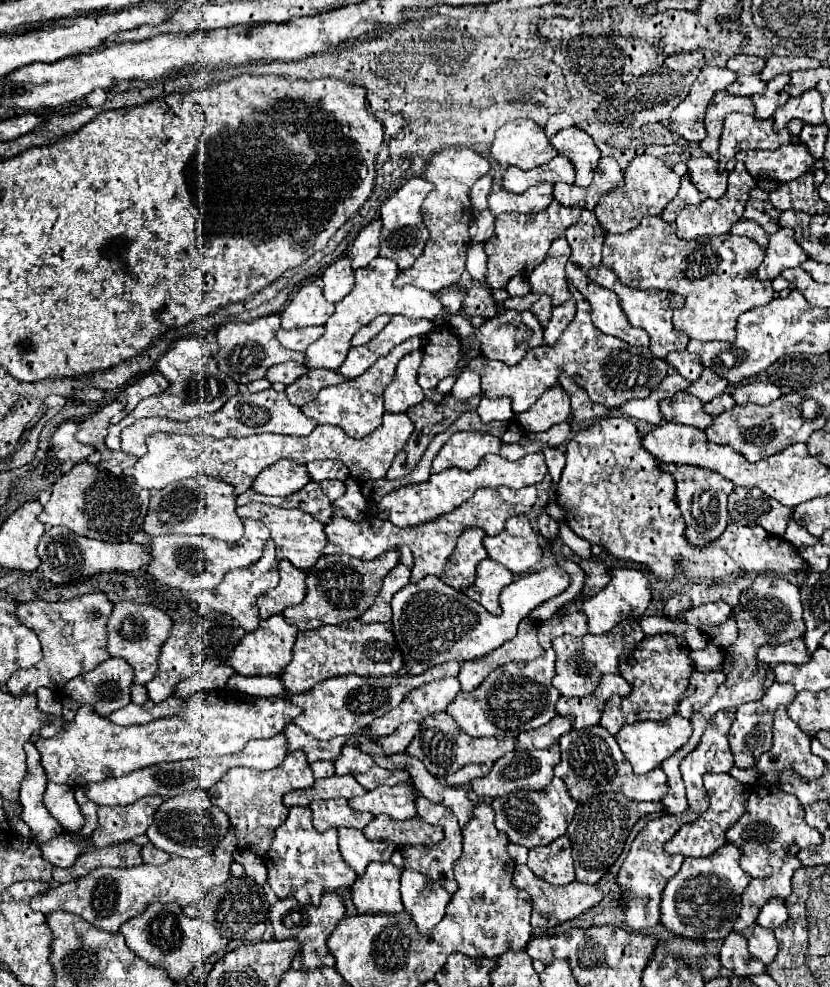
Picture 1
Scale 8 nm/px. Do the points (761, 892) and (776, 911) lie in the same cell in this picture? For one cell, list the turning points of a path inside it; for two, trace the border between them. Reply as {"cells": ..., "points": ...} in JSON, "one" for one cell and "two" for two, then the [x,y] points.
{"cells":"two","points":[[755,925],[758,914],[761,912],[762,906],[764,906],[764,904],[769,903],[769,901],[773,899],[782,899],[785,901]]}

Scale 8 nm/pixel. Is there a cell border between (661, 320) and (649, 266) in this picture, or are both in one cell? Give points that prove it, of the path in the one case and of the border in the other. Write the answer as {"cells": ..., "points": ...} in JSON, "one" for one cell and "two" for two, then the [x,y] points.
{"cells":"two","points":[[601,263],[606,268],[611,268],[618,277],[618,280],[630,288],[635,288],[636,290],[667,290],[668,292],[682,295],[686,305]]}

